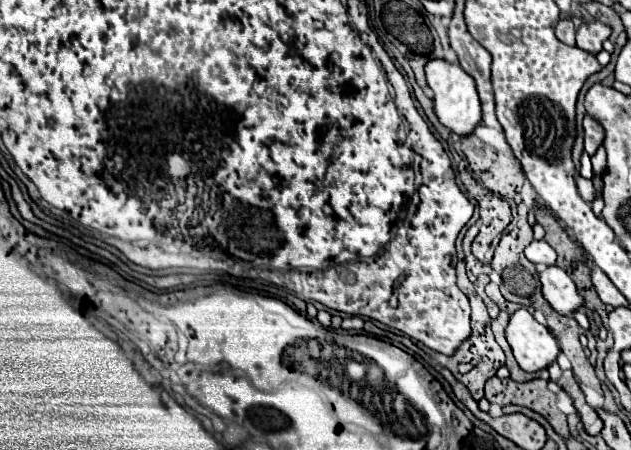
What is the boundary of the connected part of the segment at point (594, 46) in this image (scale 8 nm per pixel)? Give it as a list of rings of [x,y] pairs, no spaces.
[[[599,22],[593,24],[581,24],[581,28],[577,30],[577,46],[587,50],[587,52],[599,52],[603,42],[609,38],[611,28]]]

